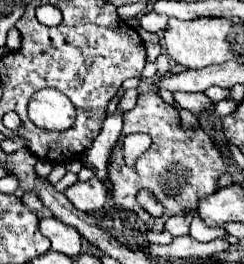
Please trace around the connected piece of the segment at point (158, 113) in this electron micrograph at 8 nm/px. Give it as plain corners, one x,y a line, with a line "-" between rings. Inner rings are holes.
147,91
139,95
137,105
131,111
123,113
123,131
121,137
129,133
147,133
151,137
151,147
139,155
133,167
125,163
123,157
123,139
117,141
111,161
109,161
109,181
111,181
111,197
115,205
129,209
139,215
139,219
147,221
149,229
159,229
157,225
161,221
167,221
173,215
179,215
181,211
193,211
197,209
197,201
201,197
207,197
217,191
217,181
225,173
225,163
221,159
219,149
215,147
213,139
201,129
185,129
181,125
177,109
173,109
169,103
165,103
157,93
-
141,189
147,189
155,195
155,199
165,207
161,217
151,217
139,203
137,193

